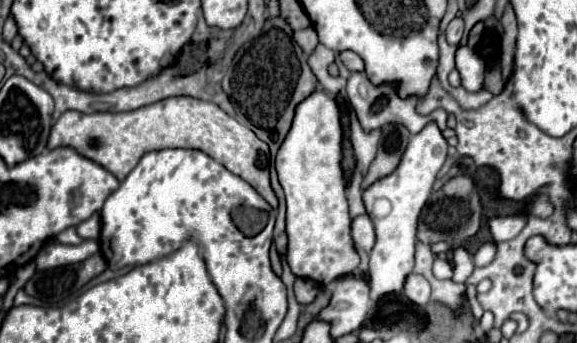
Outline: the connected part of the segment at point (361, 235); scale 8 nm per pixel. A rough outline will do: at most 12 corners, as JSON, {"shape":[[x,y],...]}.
{"shape":[[368,215],[352,219],[350,235],[358,249],[370,253],[376,235]]}

